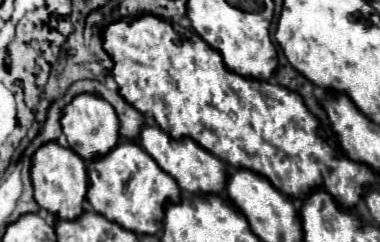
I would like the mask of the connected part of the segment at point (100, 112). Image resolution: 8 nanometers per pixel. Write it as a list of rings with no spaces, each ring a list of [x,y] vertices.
[[[82,92],[82,94],[74,96],[72,102],[64,106],[60,124],[62,124],[62,132],[64,132],[70,148],[84,160],[92,158],[92,154],[106,154],[120,140],[116,112],[112,110],[112,106],[108,106],[108,102],[104,102],[104,98],[96,98],[94,94]]]

